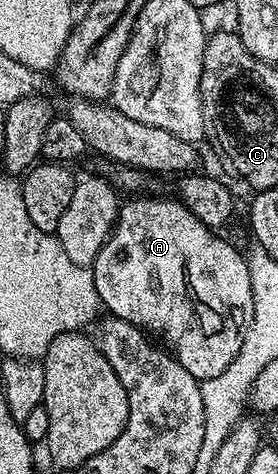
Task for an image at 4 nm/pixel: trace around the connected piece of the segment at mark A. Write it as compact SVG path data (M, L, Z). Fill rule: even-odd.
M149 196L130 197L128 199L129 203L126 206L124 203L118 209L117 224L113 227L112 234L109 235L109 238L103 244L103 248L95 256L91 267L93 279L95 280L95 292L99 292L99 300L102 307L112 317L127 320L131 324L140 326L156 335L167 347L169 353L177 359L177 362L183 364L183 368L187 368L187 372L191 372L191 376L195 376L199 380L204 380L211 376L219 376L219 372L223 372L223 368L227 368L227 364L231 364L231 360L235 360L235 356L239 352L239 344L243 344L243 336L253 319L253 289L251 288L251 276L249 275L249 264L246 255L244 253L240 254L227 239L220 238L222 235L218 231L210 230L209 227L204 226L185 207L184 202L180 200L172 202L169 198L145 197Z

